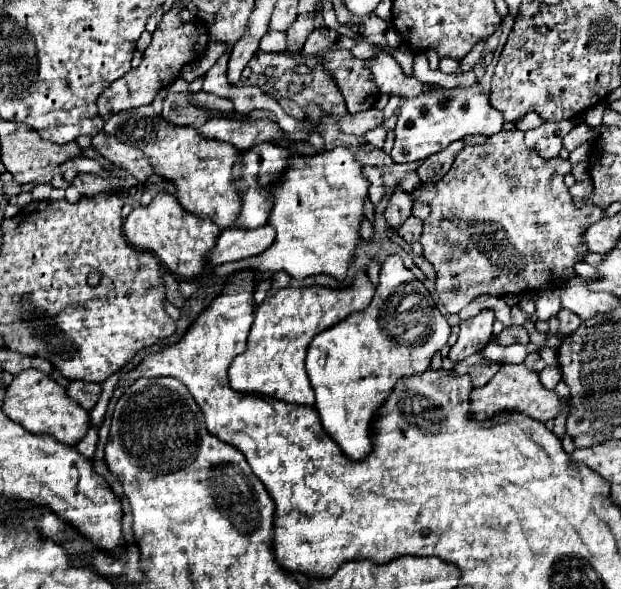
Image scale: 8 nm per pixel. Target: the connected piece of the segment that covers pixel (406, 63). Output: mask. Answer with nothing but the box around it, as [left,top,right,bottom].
[393,46,413,76]

